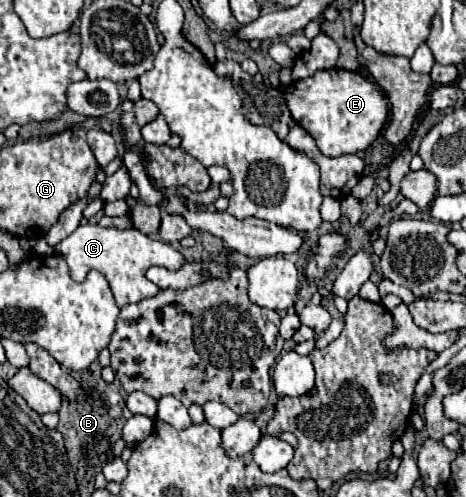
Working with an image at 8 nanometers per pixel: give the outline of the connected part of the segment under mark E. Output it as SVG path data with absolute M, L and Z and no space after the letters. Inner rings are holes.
M321 70L309 78L291 82L283 92L293 120L317 142L323 156L343 156L365 150L387 122L387 100L381 88L357 72Z

